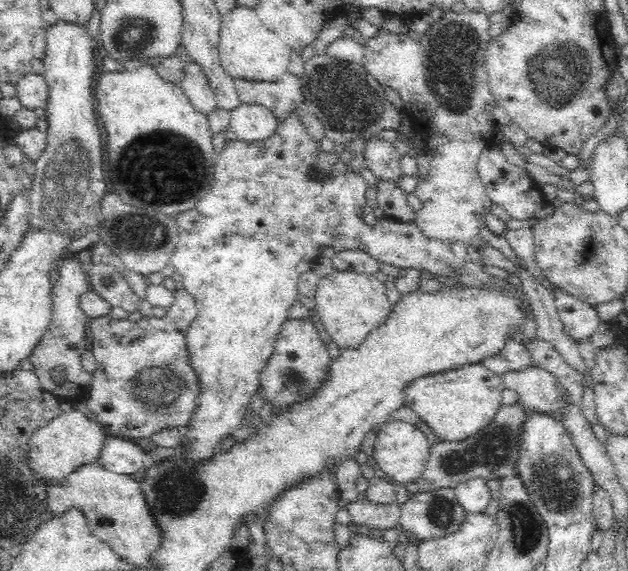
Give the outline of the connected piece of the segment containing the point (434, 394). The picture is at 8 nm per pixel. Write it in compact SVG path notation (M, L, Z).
M481 363L467 364L413 380L404 390L405 406L413 409L443 441L464 441L483 431L495 418L503 407L503 390L502 376Z

